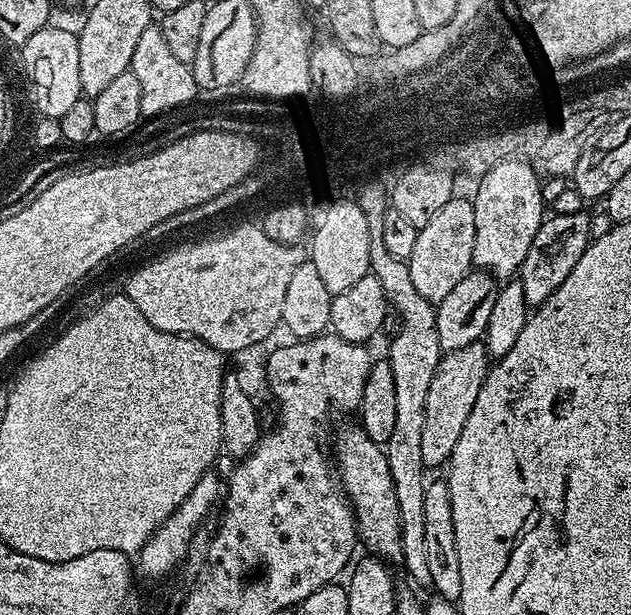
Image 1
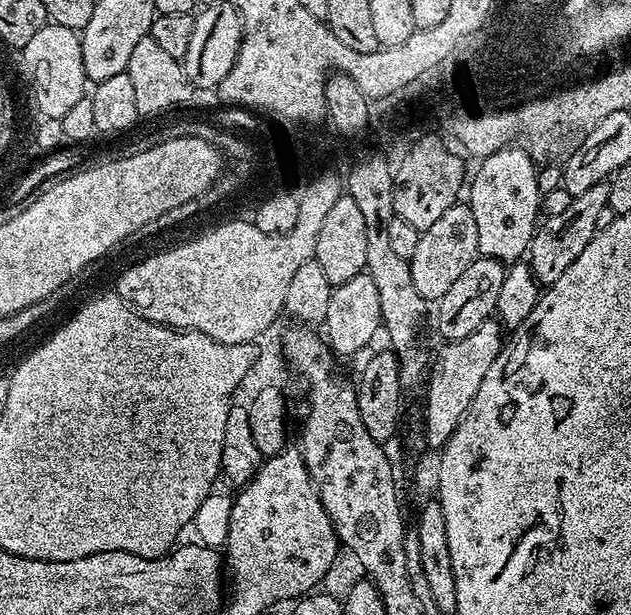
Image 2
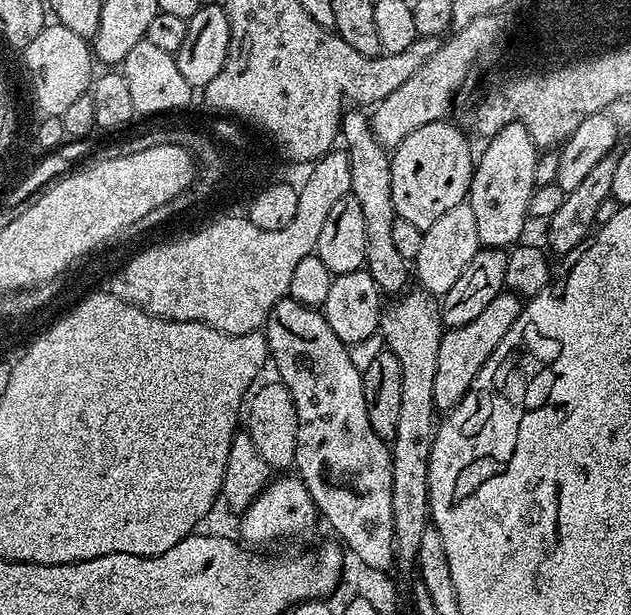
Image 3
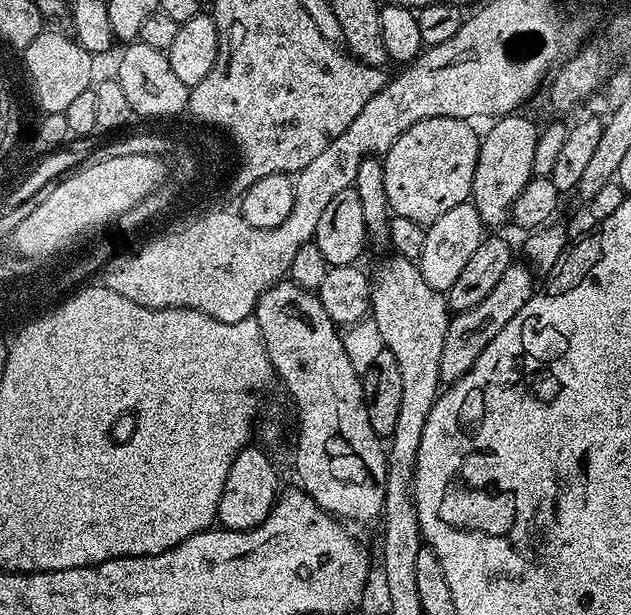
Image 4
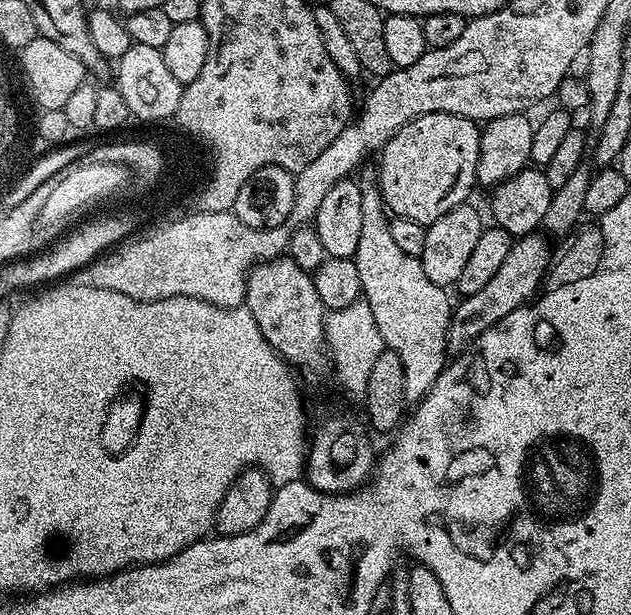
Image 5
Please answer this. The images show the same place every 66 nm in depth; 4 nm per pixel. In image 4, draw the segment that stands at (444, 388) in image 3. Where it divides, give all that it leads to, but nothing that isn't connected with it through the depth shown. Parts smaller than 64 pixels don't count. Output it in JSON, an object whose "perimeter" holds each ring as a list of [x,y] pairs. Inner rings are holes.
{"perimeter":[[[513,262],[506,270],[506,274],[502,274],[502,278],[495,284],[494,290],[490,290],[490,294],[486,294],[486,298],[482,298],[478,306],[465,312],[455,313],[449,319],[446,342],[442,346],[441,381],[457,380],[471,370],[478,354],[486,350],[486,346],[498,334],[498,330],[502,330],[502,326],[506,326],[506,322],[510,322],[510,318],[514,318],[514,314],[518,314],[522,306],[526,306],[534,291],[532,283],[534,277],[528,265],[523,262]]]}

